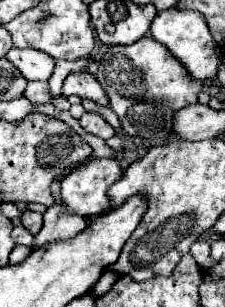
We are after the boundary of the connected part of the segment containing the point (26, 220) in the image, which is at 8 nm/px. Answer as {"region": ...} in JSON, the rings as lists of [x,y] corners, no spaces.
{"region":[[[24,212],[22,214],[22,226],[30,232],[30,234],[38,234],[38,230],[42,228],[42,214],[38,212]]]}

